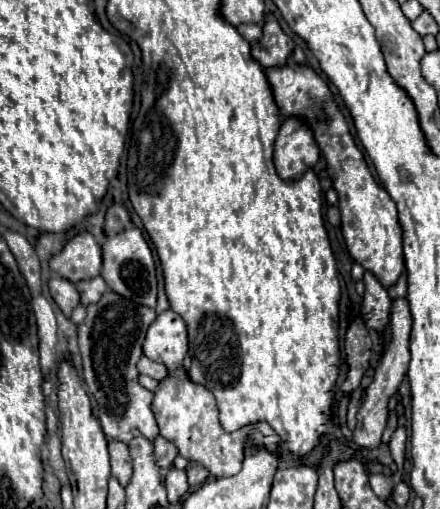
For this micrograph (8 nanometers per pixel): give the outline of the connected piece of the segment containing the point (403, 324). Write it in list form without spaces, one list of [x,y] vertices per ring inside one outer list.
[[[406,298],[394,300],[394,308],[392,308],[392,344],[388,346],[388,350],[384,352],[376,374],[374,374],[374,382],[368,388],[366,400],[358,410],[358,426],[354,430],[354,444],[360,448],[376,448],[382,440],[382,432],[386,428],[386,418],[388,418],[388,402],[392,398],[392,394],[398,390],[406,370],[408,370],[408,362],[410,362],[410,350],[408,350],[408,340],[410,340],[410,328],[412,328],[412,316],[410,316],[410,308]]]

